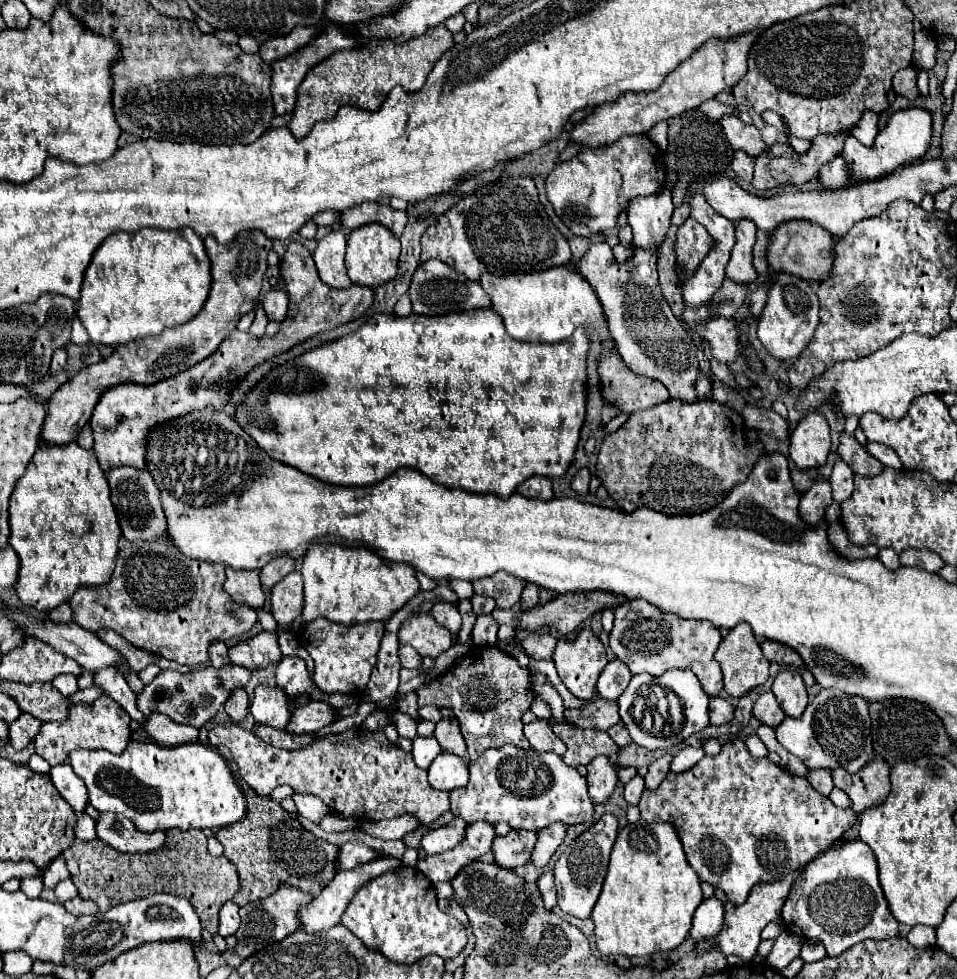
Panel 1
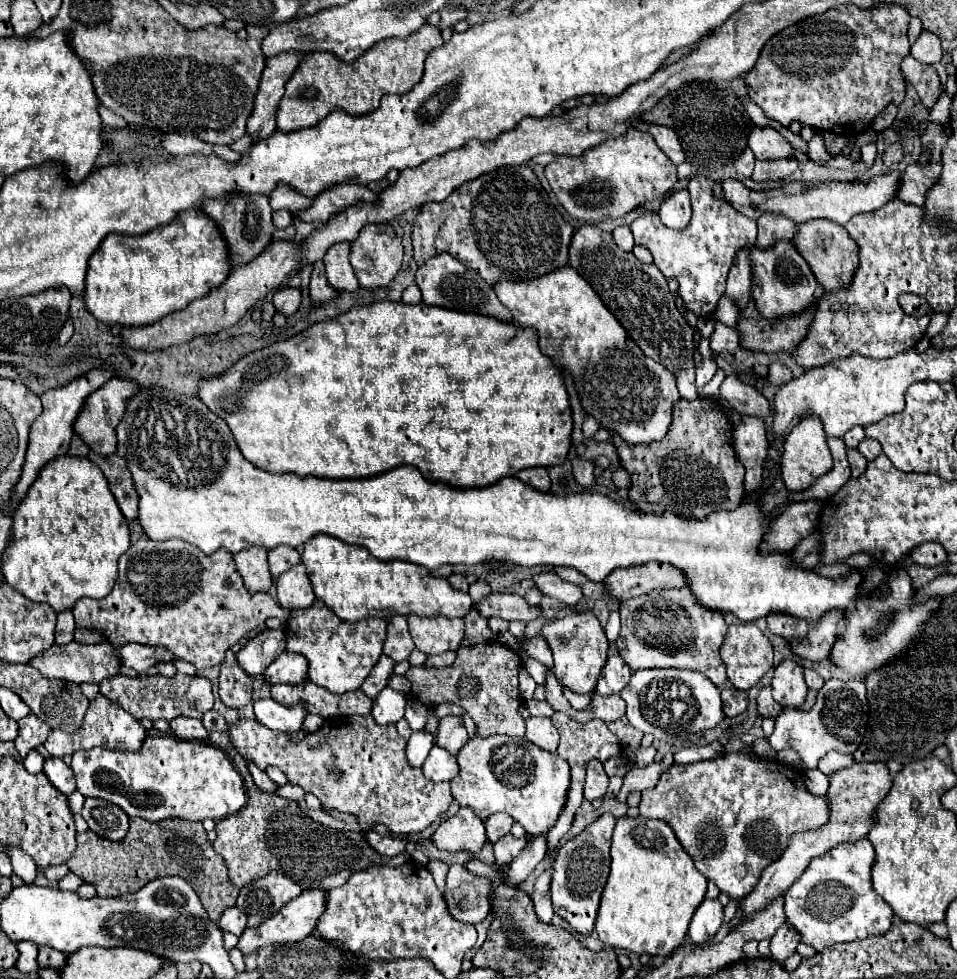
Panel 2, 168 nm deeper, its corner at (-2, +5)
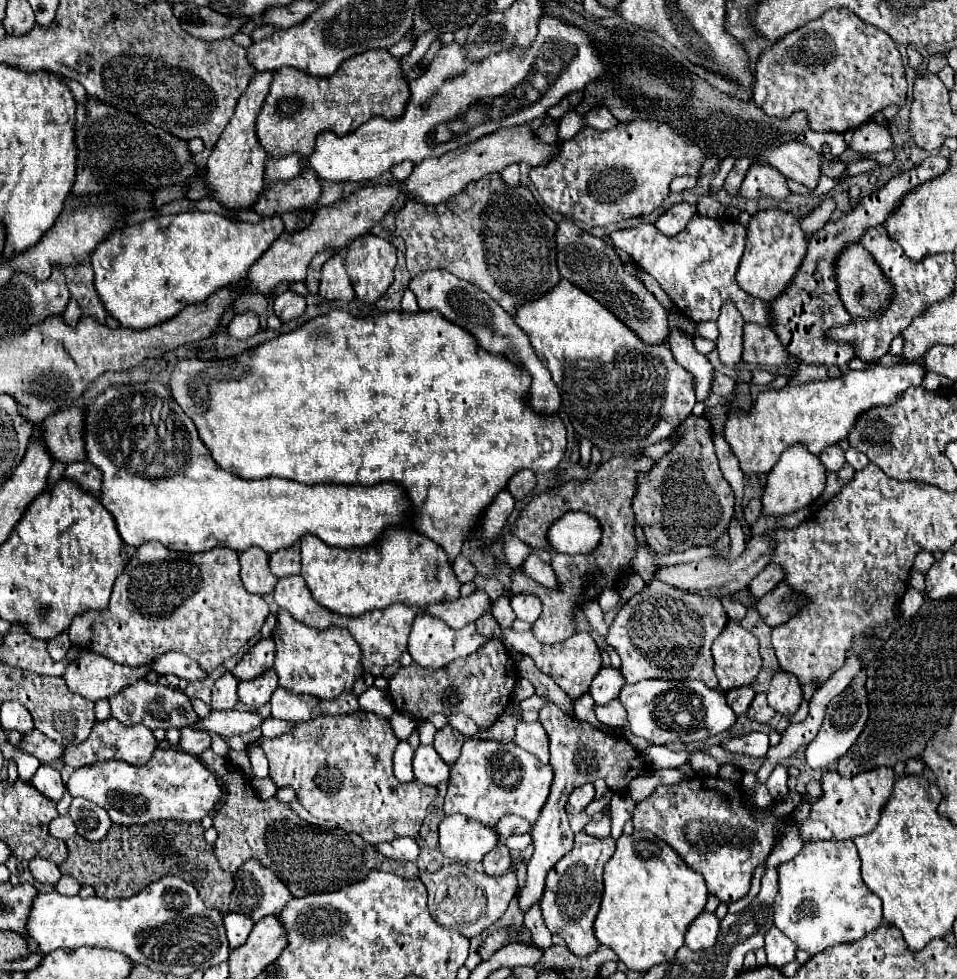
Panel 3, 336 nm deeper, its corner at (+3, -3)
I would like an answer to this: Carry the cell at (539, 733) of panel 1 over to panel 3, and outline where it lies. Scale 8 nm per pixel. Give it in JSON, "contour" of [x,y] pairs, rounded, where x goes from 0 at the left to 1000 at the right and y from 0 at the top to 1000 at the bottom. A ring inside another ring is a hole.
{"contour":[[[542,739],[538,747],[538,759],[557,769],[565,779],[574,779],[574,759],[572,759],[572,749],[567,747],[567,741],[561,739]]]}

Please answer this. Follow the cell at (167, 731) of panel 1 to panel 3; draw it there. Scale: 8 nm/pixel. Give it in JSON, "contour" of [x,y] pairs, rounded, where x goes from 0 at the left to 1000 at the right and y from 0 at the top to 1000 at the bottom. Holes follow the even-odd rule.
{"contour":[[[200,743],[189,745],[189,755],[187,755],[187,765],[200,769],[200,771],[210,771],[214,765],[218,765],[220,755],[214,747],[204,747]]]}

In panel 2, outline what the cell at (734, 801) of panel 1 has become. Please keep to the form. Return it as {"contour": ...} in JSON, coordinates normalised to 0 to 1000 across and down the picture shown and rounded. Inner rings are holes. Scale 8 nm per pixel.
{"contour":[[[763,769],[746,777],[729,777],[721,781],[702,781],[696,790],[692,790],[683,806],[671,810],[667,826],[671,835],[698,841],[715,869],[725,877],[727,888],[736,892],[740,900],[748,902],[763,918],[777,918],[786,912],[798,886],[819,871],[828,851],[855,847],[861,839],[865,839],[863,816],[844,810],[836,788],[815,781],[813,777],[786,775],[780,769]]]}

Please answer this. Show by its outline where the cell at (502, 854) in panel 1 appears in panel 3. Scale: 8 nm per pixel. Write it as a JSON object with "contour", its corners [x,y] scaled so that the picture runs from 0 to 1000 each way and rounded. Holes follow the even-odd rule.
{"contour":[[[521,859],[521,865],[517,865],[517,869],[511,869],[505,875],[505,888],[509,894],[526,894],[530,892],[534,884],[534,873],[532,873],[532,865]]]}

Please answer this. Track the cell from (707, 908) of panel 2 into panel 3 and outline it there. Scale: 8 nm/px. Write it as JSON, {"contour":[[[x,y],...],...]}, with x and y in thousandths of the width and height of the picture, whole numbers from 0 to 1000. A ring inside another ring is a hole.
{"contour":[[[735,931],[718,949],[716,953],[716,965],[722,971],[730,971],[730,969],[741,969],[747,965],[749,961],[749,953],[751,953],[751,939],[747,933],[739,933]]]}

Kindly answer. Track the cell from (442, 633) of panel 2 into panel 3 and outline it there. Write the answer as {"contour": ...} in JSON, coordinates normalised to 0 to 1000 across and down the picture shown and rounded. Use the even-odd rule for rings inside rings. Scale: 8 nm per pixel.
{"contour":[[[438,626],[432,634],[432,640],[429,640],[429,647],[427,647],[427,661],[425,665],[429,667],[432,675],[438,677],[440,681],[446,681],[446,683],[461,683],[465,681],[467,677],[480,673],[480,671],[488,671],[492,669],[494,665],[498,665],[501,661],[505,661],[505,657],[509,657],[507,651],[503,651],[498,645],[496,645],[496,638],[488,638],[484,642],[471,642],[467,640],[461,632],[448,628],[448,626]]]}

